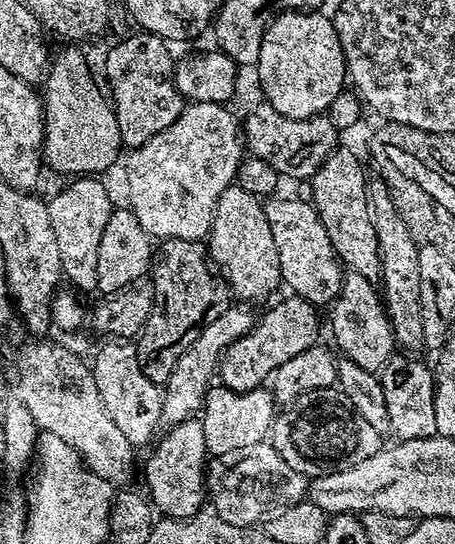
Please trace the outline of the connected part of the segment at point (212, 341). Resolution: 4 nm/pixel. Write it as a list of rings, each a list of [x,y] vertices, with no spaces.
[[[246,305],[227,307],[224,313],[220,313],[220,317],[216,317],[216,321],[206,324],[200,337],[196,337],[196,341],[192,341],[192,345],[183,353],[180,361],[176,361],[170,379],[164,385],[162,396],[162,423],[167,428],[183,423],[185,419],[195,418],[201,412],[202,402],[206,400],[206,393],[212,386],[212,380],[226,347],[247,335],[255,325],[256,315],[249,310],[253,311]]]

